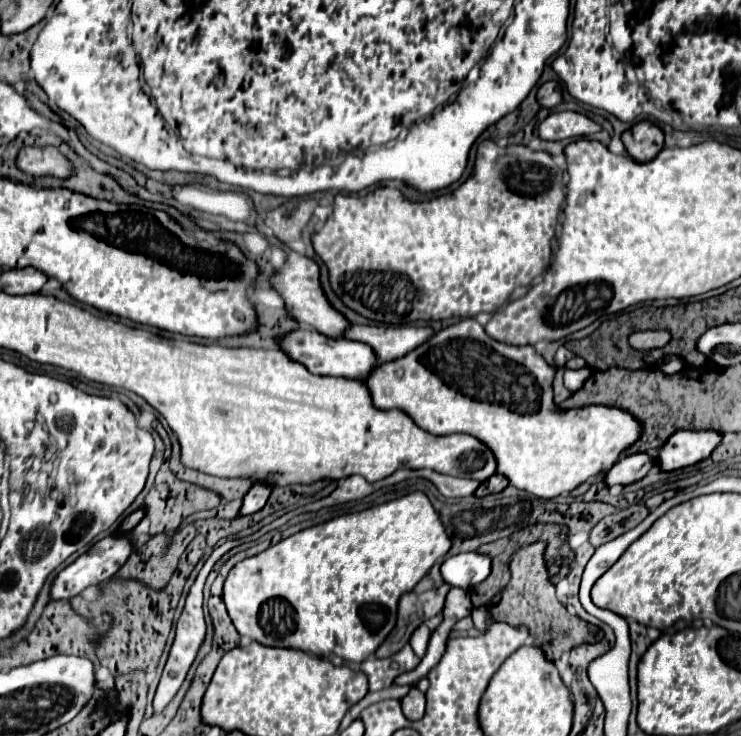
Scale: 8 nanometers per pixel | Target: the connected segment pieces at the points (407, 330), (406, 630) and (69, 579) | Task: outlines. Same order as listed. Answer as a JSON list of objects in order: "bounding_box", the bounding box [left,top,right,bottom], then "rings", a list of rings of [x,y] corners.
[{"bounding_box":[344,325,434,363],"rings":[[[350,325],[344,331],[344,339],[360,341],[372,347],[378,363],[394,361],[404,353],[416,349],[434,331],[430,327],[372,327],[372,325]]]},{"bounding_box":[376,585,450,657],"rings":[[[440,585],[432,591],[424,591],[420,595],[406,593],[400,597],[398,603],[398,621],[386,641],[376,649],[376,657],[392,657],[398,653],[414,633],[414,629],[430,617],[438,615],[444,607],[444,599],[450,585]]]},{"bounding_box":[50,535,132,599],"rings":[[[110,535],[100,539],[98,543],[94,543],[84,555],[80,555],[74,563],[70,563],[68,567],[64,567],[52,581],[50,587],[50,599],[72,599],[76,595],[80,595],[82,589],[86,589],[88,585],[100,585],[104,581],[108,581],[128,559],[128,555],[132,553],[132,543],[128,539],[128,535]]]}]

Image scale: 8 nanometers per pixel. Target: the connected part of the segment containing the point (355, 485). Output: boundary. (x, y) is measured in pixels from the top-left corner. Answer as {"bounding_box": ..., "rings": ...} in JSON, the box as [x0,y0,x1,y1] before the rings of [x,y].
{"bounding_box":[302,477,374,511],"rings":[[[346,477],[346,479],[338,481],[338,487],[336,487],[334,493],[330,493],[326,499],[320,499],[320,501],[314,501],[314,503],[306,505],[302,511],[318,511],[322,507],[364,499],[372,491],[374,491],[374,485],[364,481],[364,477]]]}

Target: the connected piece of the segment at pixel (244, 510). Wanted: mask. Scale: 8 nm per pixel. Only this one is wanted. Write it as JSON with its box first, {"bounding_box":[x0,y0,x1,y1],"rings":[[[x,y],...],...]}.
{"bounding_box":[238,485,270,515],"rings":[[[252,485],[252,489],[248,491],[248,497],[244,497],[244,503],[242,503],[238,515],[252,515],[252,513],[260,511],[266,505],[268,497],[270,497],[270,487]]]}

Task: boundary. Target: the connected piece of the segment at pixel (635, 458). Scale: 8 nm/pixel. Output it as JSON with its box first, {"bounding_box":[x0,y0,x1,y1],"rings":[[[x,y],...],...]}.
{"bounding_box":[604,453,654,487],"rings":[[[646,453],[628,455],[628,457],[622,457],[620,461],[616,461],[616,465],[612,465],[612,469],[606,471],[604,483],[606,483],[606,487],[630,485],[630,483],[642,479],[652,467],[654,467],[654,459],[648,457]]]}

